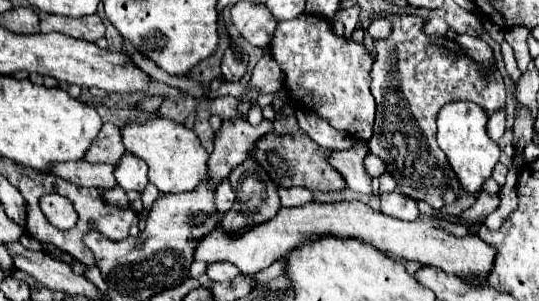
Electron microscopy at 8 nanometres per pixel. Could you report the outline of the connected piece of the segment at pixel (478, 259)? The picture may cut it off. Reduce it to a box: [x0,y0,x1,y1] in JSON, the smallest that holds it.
[195,201,495,279]

